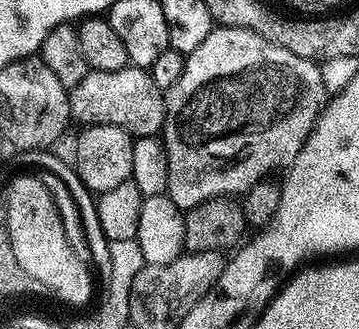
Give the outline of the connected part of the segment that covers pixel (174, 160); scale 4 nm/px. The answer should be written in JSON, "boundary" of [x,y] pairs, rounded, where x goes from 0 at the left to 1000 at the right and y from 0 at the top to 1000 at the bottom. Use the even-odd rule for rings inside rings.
{"boundary":[[[635,76],[591,85],[549,155],[518,164],[515,216],[460,277],[448,426],[471,483],[462,596],[518,641],[599,599],[663,602],[774,514],[808,514],[914,304],[900,213],[880,188],[816,167],[816,155],[794,155],[794,143],[772,143],[772,131],[691,88]]]}

